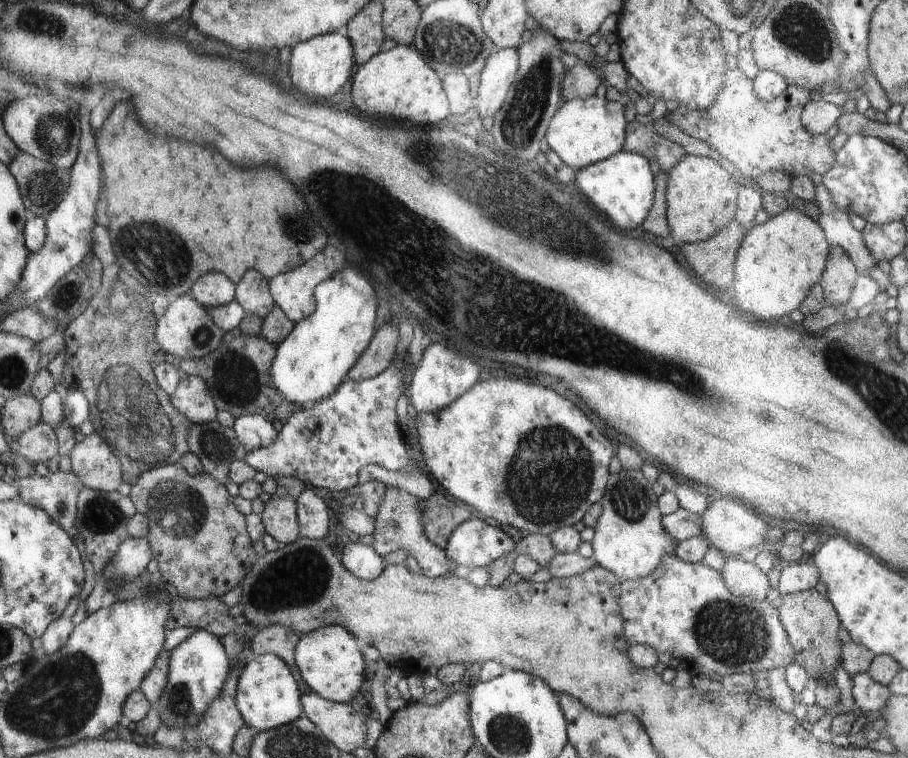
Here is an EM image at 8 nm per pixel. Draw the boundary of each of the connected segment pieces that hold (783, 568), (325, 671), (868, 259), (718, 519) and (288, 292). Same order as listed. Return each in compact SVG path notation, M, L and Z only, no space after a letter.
M809 558L800 563L790 562L780 565L779 592L792 594L812 590L821 581L820 571Z
M323 626L301 635L294 647L294 656L304 682L330 702L349 704L364 680L364 660L356 640L340 626Z
M836 209L828 214L820 213L818 218L822 230L826 231L826 238L830 244L841 246L846 254L853 258L858 270L866 270L874 266L874 258L870 256L862 233L852 225L846 210Z
M716 498L708 504L704 514L701 514L701 532L704 532L707 542L712 547L726 555L741 557L744 550L763 548L771 539L773 530L762 516L758 516L750 506L734 500L734 498Z
M325 246L325 248L326 250L322 249L316 257L305 262L304 265L298 266L297 269L290 270L290 272L270 279L270 290L273 292L273 298L276 300L276 307L281 307L289 319L295 324L298 321L304 321L305 318L308 318L310 314L314 312L316 308L316 286L318 286L320 282L334 277L334 274L336 274L338 270L344 268L344 256L342 256L342 252L338 252L338 250L332 248L332 246Z

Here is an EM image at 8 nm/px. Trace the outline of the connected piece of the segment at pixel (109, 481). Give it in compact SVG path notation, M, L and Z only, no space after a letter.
M98 432L92 436L81 437L71 454L71 468L88 489L118 492L118 488L125 482L125 464L121 456L113 449L111 444Z

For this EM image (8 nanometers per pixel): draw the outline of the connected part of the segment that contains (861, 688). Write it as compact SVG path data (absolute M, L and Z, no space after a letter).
M868 673L852 678L852 696L858 713L881 712L891 696L887 685L874 682Z

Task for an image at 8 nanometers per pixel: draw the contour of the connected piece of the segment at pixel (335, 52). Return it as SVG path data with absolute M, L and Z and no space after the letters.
M335 32L321 34L320 36L299 42L291 49L290 78L304 94L314 98L330 98L336 94L344 82L350 78L354 66L354 52L352 52L350 39Z

